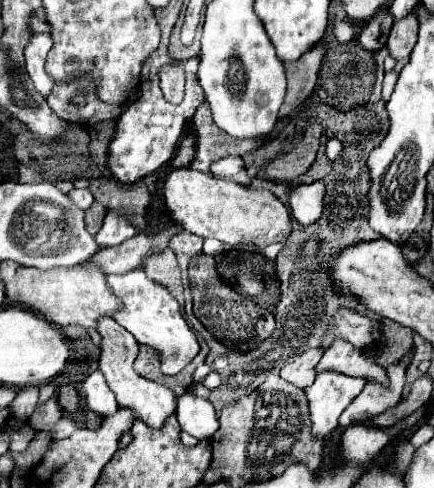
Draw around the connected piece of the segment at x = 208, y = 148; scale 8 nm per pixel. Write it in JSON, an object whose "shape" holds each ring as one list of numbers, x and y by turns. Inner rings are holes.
{"shape":[[202,102,196,108,194,126,196,126,198,142,196,142,196,158,190,166,194,170,200,170,202,174,210,174,210,166,222,158,244,156,264,144,264,138,236,140,236,138,224,136,224,132,212,122,208,102]]}

